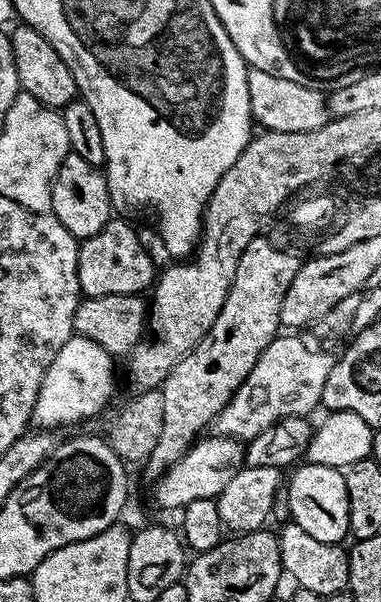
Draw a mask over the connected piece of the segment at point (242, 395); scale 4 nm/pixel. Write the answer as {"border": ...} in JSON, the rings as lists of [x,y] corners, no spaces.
{"border":[[[278,335],[259,355],[255,367],[251,367],[251,375],[243,379],[239,391],[235,391],[227,407],[223,407],[215,422],[216,432],[220,436],[248,443],[276,421],[305,417],[313,408],[318,408],[323,383],[327,383],[327,375],[331,375],[335,357],[328,353],[328,348],[317,345],[308,345],[301,335]]]}

